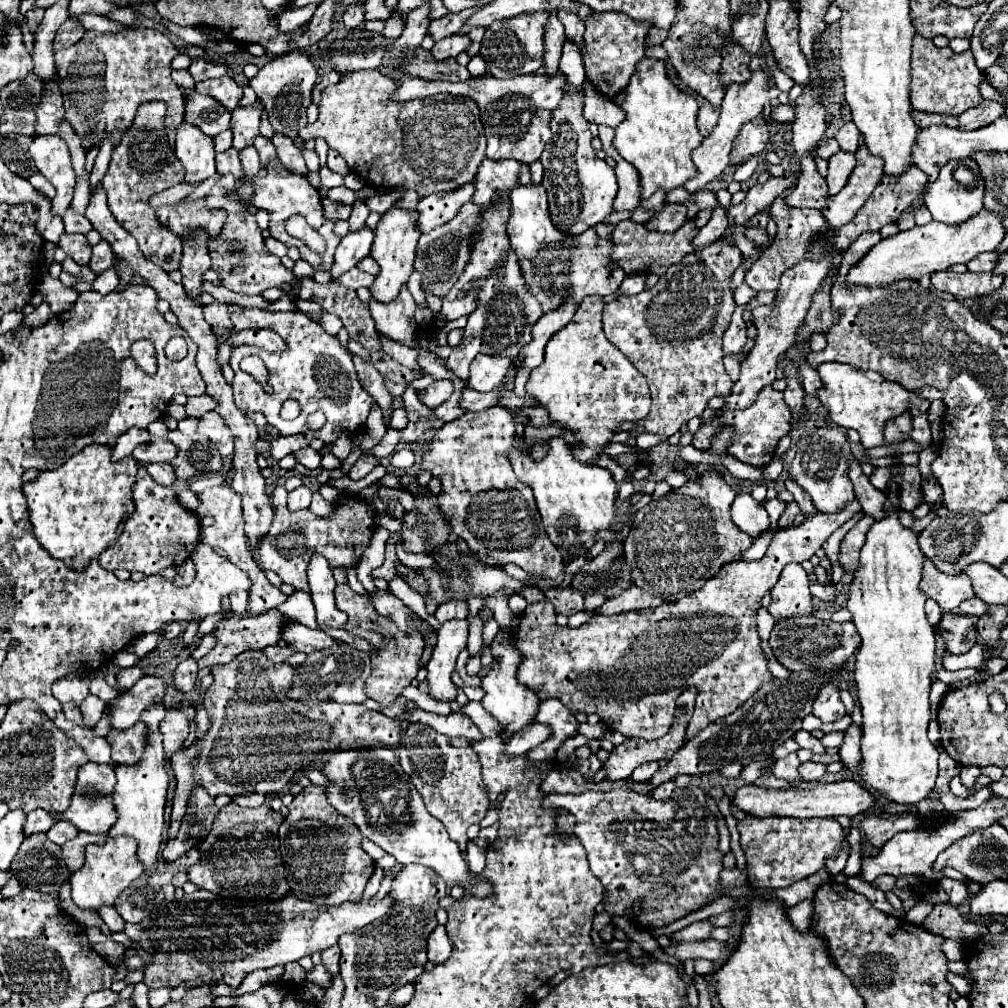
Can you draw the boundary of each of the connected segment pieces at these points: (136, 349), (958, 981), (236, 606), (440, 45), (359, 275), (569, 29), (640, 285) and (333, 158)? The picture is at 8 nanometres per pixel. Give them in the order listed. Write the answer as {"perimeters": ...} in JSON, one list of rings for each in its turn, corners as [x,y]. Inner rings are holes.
{"perimeters":[[[[138,340],[132,346],[132,354],[134,354],[134,360],[138,362],[138,366],[142,366],[142,370],[154,372],[156,362],[154,362],[154,346],[150,340]]],[[[949,972],[947,974],[947,981],[957,990],[959,995],[968,996],[968,992],[970,992],[970,980],[961,975]]],[[[232,592],[230,594],[230,606],[232,606],[232,612],[236,616],[246,612],[246,604],[248,604],[248,594],[246,592]]],[[[452,34],[448,38],[442,38],[434,44],[432,48],[432,56],[434,60],[448,60],[448,58],[456,58],[460,52],[464,52],[468,48],[470,40],[468,36],[458,36],[458,34]]],[[[354,268],[354,270],[346,272],[346,274],[342,274],[342,278],[338,278],[338,282],[344,284],[346,288],[358,290],[358,288],[362,288],[362,286],[370,286],[370,282],[374,282],[374,278],[372,278],[370,274],[366,274],[366,272]]],[[[558,8],[558,18],[566,28],[566,38],[570,38],[578,48],[582,48],[582,34],[584,34],[584,22],[578,18],[578,14],[570,12],[568,8]]],[[[634,274],[634,276],[626,276],[624,282],[620,284],[620,292],[622,296],[632,296],[632,294],[640,294],[644,290],[644,276]]],[[[329,149],[326,165],[330,170],[339,173],[342,176],[346,176],[350,173],[350,169],[346,166],[345,160],[335,150]]]]}

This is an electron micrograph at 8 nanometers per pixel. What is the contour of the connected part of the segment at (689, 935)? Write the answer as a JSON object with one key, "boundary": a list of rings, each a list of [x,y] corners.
{"boundary":[[[702,920],[702,922],[694,922],[694,924],[690,924],[688,928],[672,934],[670,940],[672,940],[672,942],[678,942],[678,944],[680,944],[680,942],[688,942],[688,940],[704,940],[704,938],[710,936],[712,930],[714,930],[714,926],[712,926],[708,920]]]}

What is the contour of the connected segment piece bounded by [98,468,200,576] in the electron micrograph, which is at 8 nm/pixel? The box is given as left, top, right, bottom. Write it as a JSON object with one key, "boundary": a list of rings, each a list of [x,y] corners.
{"boundary":[[[144,468],[138,470],[136,474],[136,482],[132,486],[132,494],[134,494],[134,504],[136,510],[134,514],[126,520],[124,524],[124,532],[118,538],[118,542],[114,546],[110,546],[110,550],[102,552],[102,558],[98,558],[102,568],[134,568],[146,576],[150,574],[158,574],[160,570],[168,568],[168,566],[180,566],[186,558],[190,558],[192,550],[196,548],[196,544],[200,542],[200,520],[196,518],[196,514],[192,514],[190,510],[186,510],[184,506],[178,504],[176,500],[176,492],[168,486],[162,486],[158,482],[154,482],[150,478],[150,474],[146,474]]]}

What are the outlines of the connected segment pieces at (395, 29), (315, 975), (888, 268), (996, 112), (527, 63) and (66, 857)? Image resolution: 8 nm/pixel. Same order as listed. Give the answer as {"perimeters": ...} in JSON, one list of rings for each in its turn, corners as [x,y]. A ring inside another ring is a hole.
{"perimeters":[[[[390,16],[388,18],[388,22],[386,22],[386,26],[384,26],[384,30],[382,30],[382,36],[384,38],[388,38],[388,40],[392,40],[392,38],[398,38],[400,34],[402,34],[402,22],[398,22],[398,18],[394,18],[394,16]]],[[[314,954],[312,960],[314,960],[314,968],[308,972],[306,980],[312,982],[312,984],[316,984],[316,986],[320,986],[322,990],[326,991],[332,986],[332,976],[330,976],[330,972],[324,968],[324,964],[322,964],[322,960],[320,960],[320,954]]],[[[980,210],[976,216],[968,218],[960,224],[940,224],[930,222],[926,226],[914,226],[896,236],[884,238],[878,242],[866,258],[858,266],[854,266],[848,274],[848,284],[862,286],[890,286],[900,278],[920,280],[924,274],[934,274],[950,268],[952,264],[966,264],[974,256],[982,252],[996,252],[998,244],[1004,240],[1006,228],[1002,224],[1002,216],[990,210]]],[[[982,100],[978,106],[960,114],[960,130],[978,130],[982,126],[988,126],[990,122],[1000,118],[1004,110],[1004,104],[996,100]]],[[[526,12],[518,14],[514,18],[506,18],[506,22],[492,22],[486,32],[480,46],[480,56],[488,64],[488,72],[494,78],[504,78],[504,72],[518,72],[518,74],[532,74],[542,66],[542,54],[544,54],[544,24],[546,24],[546,12]]],[[[80,832],[74,840],[70,840],[70,842],[66,842],[66,844],[62,846],[62,860],[66,862],[66,866],[68,866],[70,872],[82,868],[84,848],[86,848],[86,846],[88,846],[88,844],[82,844],[82,832]]]]}

